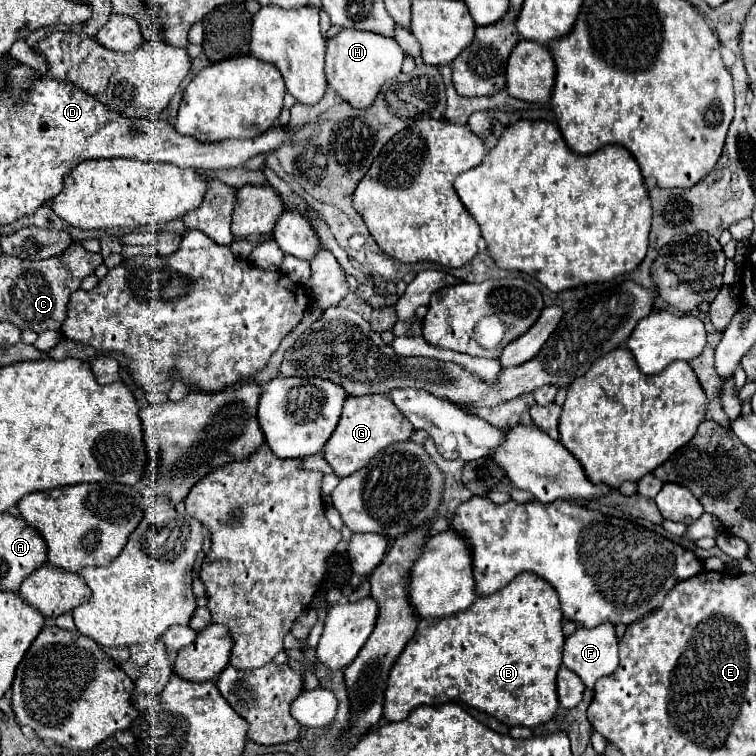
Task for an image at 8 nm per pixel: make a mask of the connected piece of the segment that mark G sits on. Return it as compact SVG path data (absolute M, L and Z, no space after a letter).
M373 394L373 396L361 396L361 398L349 396L343 406L341 420L333 436L329 438L329 444L325 444L323 448L323 456L331 464L335 474L343 478L363 468L379 450L387 448L389 444L409 440L411 432L413 432L413 426L409 424L409 420L401 416L401 412L385 394L381 396Z

